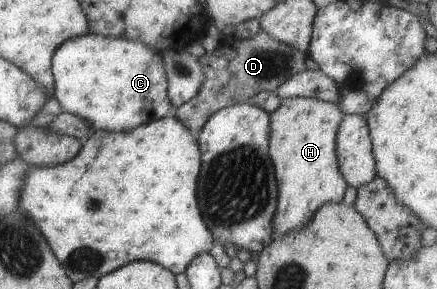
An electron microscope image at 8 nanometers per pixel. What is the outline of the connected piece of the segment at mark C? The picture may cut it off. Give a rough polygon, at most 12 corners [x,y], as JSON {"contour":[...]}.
{"contour":[[90,32],[52,53],[53,97],[92,132],[170,115],[162,57]]}

